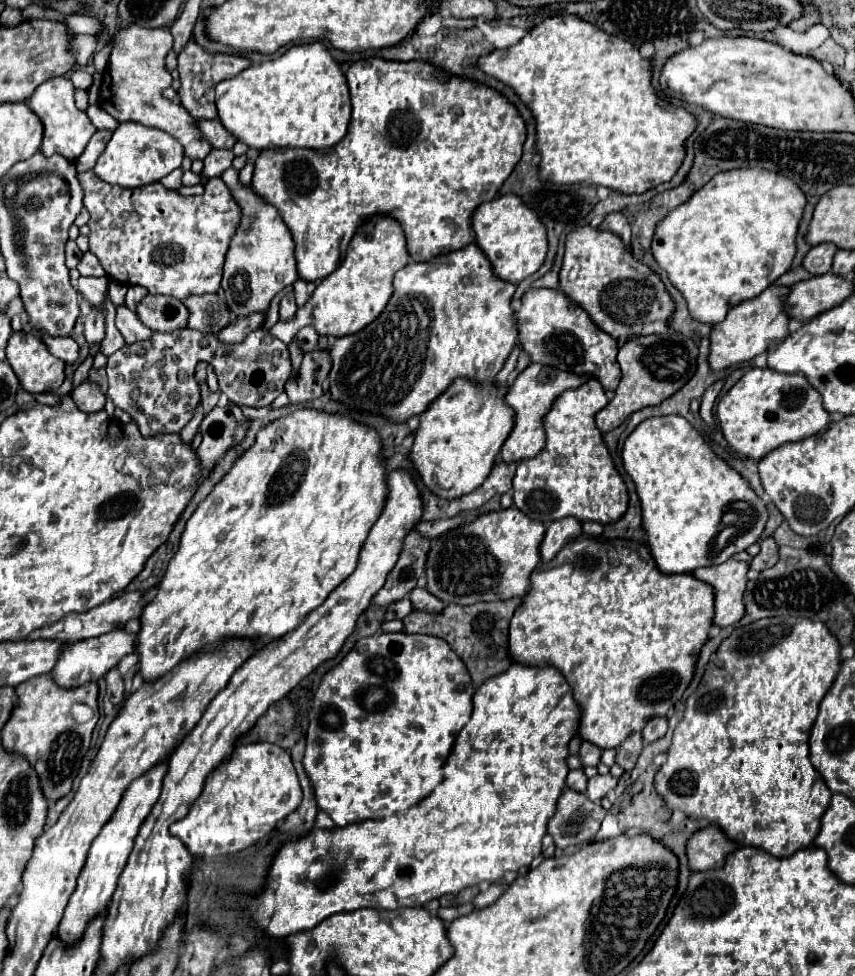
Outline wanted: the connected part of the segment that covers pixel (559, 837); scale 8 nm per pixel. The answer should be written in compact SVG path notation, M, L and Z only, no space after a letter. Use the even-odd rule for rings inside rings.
M563 789L547 833L553 835L557 849L565 849L567 845L585 845L599 831L603 817L605 809L599 803L589 801L585 793Z

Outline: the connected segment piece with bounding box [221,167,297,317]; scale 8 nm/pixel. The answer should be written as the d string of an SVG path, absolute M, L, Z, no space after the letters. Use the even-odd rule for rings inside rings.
M229 167L221 175L221 179L233 191L233 197L235 201L239 201L243 211L241 223L237 227L235 237L231 239L231 247L225 257L225 271L221 281L221 287L225 291L225 303L229 311L237 317L247 317L249 313L265 313L269 309L271 299L287 285L297 281L293 239L277 209L259 201L259 197L249 187L241 187L239 173L233 167Z

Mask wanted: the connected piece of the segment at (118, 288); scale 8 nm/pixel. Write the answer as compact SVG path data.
M111 283L111 285L109 285L109 297L111 297L111 301L113 301L115 305L123 305L125 291L127 291L127 287L123 287L123 285L119 285L119 283Z

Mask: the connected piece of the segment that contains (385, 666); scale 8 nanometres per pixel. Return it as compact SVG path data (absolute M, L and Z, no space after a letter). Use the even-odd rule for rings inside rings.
M381 633L369 637L369 647L365 651L349 651L339 665L329 669L323 677L321 683L315 691L313 705L309 709L309 727L305 731L305 755L303 755L303 767L307 777L311 779L311 785L315 789L315 799L321 811L325 811L337 827L345 827L351 823L361 823L365 819L379 821L383 815L393 815L397 811L407 811L415 803L419 803L423 797L427 797L433 789L441 787L441 767L445 763L445 757L449 755L457 733L463 729L463 725L469 721L471 715L471 697L473 697L473 685L471 677L463 665L463 661L441 641L439 637L433 635L409 635L409 633Z

